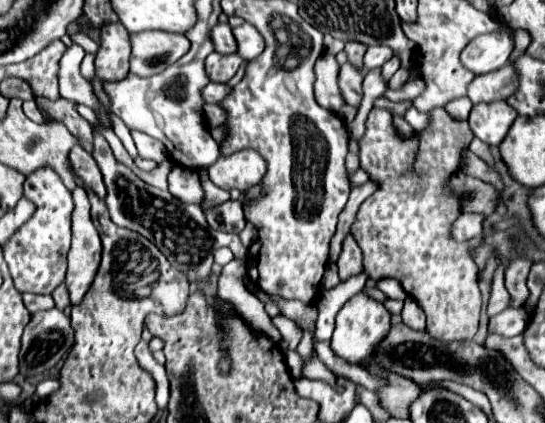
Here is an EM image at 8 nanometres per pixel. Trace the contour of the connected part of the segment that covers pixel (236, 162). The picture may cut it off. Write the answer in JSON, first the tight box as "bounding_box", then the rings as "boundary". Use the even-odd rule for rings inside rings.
{"bounding_box":[208,149,264,189],"boundary":[[[244,149],[234,157],[220,157],[208,167],[210,181],[222,189],[248,189],[262,179],[264,161],[252,149]]]}

